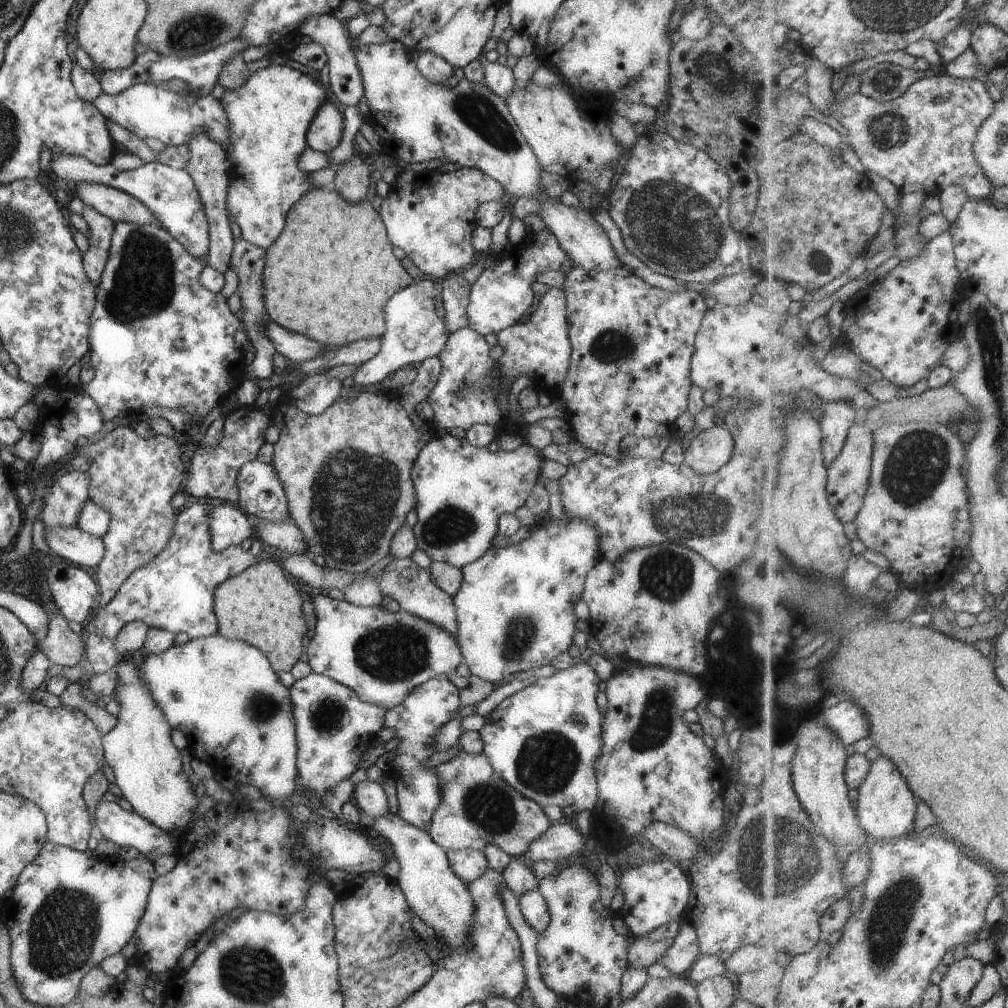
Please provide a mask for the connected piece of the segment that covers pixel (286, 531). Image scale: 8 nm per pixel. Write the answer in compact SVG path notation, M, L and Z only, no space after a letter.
M262 520L261 526L255 528L255 532L262 540L261 544L266 542L269 546L286 552L287 555L308 555L302 532L291 521L269 523Z

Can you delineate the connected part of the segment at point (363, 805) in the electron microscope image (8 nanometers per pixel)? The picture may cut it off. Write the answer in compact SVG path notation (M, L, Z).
M366 779L353 788L352 800L358 809L372 817L383 816L388 812L387 797L383 787L374 781Z

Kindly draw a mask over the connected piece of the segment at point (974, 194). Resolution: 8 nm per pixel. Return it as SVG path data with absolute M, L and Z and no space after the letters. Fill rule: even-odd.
M943 74L918 80L897 100L879 102L859 91L847 96L839 105L831 102L825 120L841 130L867 171L890 180L902 195L925 191L931 198L933 195L940 196L947 186L959 185L969 193L970 198L989 201L994 186L979 164L974 147L979 129L994 113L996 105L989 96L989 86L985 81Z

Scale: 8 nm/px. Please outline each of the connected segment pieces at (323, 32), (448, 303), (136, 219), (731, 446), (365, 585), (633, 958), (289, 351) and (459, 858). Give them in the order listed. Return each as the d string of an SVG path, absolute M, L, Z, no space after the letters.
M327 13L311 15L298 24L298 34L309 36L312 41L319 43L324 48L327 64L327 69L323 72L325 84L341 104L355 106L364 95L363 83L354 57L354 43L347 34L344 21L337 20L333 15Z
M461 272L451 273L442 280L441 298L444 306L444 329L447 336L457 329L468 326L466 306L470 286L463 280Z
M80 182L73 185L74 190L70 196L76 196L85 207L95 209L113 222L121 221L136 225L155 223L160 226L151 211L126 192L97 183Z
M717 422L711 428L696 430L689 447L684 450L684 463L697 474L708 475L715 472L721 465L724 465L733 452L735 452L735 440L726 427Z
M391 555L380 558L375 564L371 565L359 578L349 583L347 588L342 591L344 600L360 607L380 606L382 594L378 587L376 578L392 558Z
M631 936L627 943L626 961L631 967L638 969L656 965L656 960L661 958L673 941L672 938L650 941L639 936Z
M268 320L264 325L266 337L274 344L274 350L291 362L302 363L327 352L320 342L308 339L305 335L292 333Z
M449 849L446 857L455 876L465 884L479 878L488 868L482 851L471 849Z

